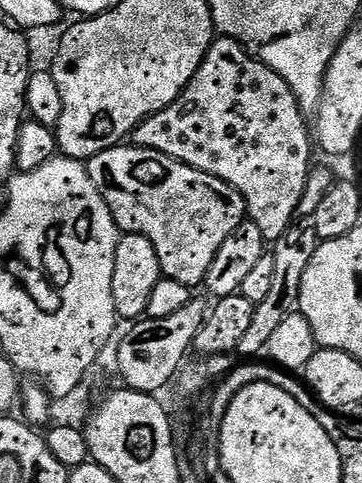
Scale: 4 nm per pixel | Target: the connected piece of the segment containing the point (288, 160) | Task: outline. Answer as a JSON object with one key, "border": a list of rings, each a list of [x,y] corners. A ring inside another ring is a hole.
{"border":[[[219,37],[207,50],[207,56],[201,61],[193,81],[189,81],[177,101],[148,119],[143,119],[131,132],[129,139],[136,147],[148,147],[157,153],[165,153],[237,188],[247,206],[250,222],[261,229],[264,239],[277,241],[286,231],[292,230],[291,218],[296,218],[313,166],[313,135],[307,132],[307,123],[303,119],[306,119],[305,112],[299,108],[299,102],[285,80],[255,58],[242,43]]]}

